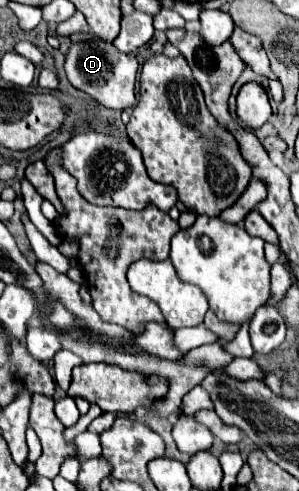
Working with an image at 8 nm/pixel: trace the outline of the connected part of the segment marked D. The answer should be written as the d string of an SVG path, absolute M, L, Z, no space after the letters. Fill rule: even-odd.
M92 38L88 42L72 42L72 46L66 52L64 70L68 82L74 88L92 96L98 104L112 110L126 110L136 106L134 82L138 72L138 60L130 54L116 50L112 42L104 42L100 38Z

